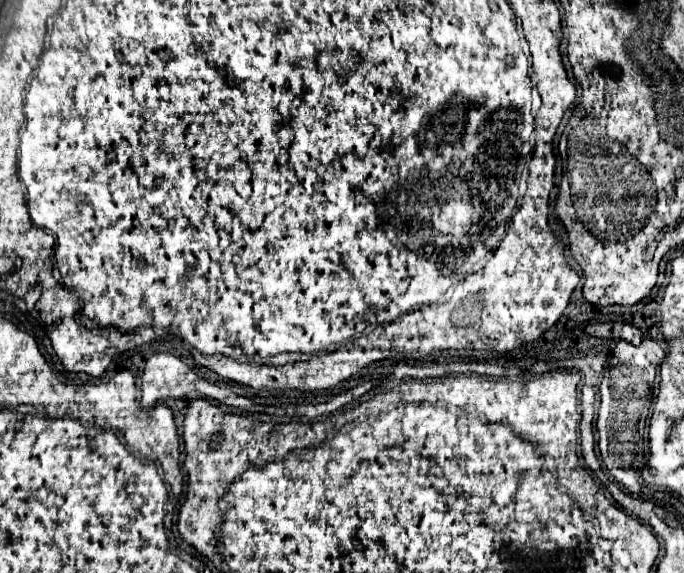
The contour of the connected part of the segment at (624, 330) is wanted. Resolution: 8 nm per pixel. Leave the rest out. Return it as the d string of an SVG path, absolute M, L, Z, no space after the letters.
M616 322L614 324L614 334L612 334L612 338L616 338L616 340L626 340L626 342L630 342L630 344L640 344L642 342L642 332L640 332L640 328L636 328L636 326L632 326L632 324L626 324L626 322Z

